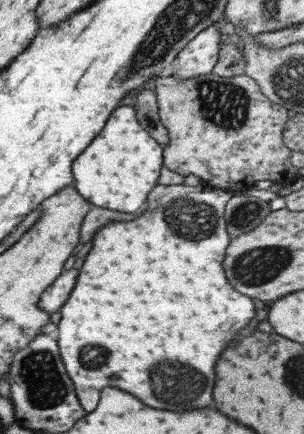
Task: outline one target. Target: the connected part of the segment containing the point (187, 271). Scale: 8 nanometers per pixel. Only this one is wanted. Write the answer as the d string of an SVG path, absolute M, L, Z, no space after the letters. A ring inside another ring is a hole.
M201 183L197 186L185 184L180 185L156 185L146 201L146 211L138 212L132 221L112 221L108 227L102 227L92 241L92 249L84 259L84 265L80 267L76 287L72 289L66 305L60 310L60 323L58 331L54 334L59 347L59 354L64 362L67 374L73 381L76 395L80 405L84 407L86 413L94 411L100 399L100 391L104 387L120 387L122 391L132 393L138 397L142 403L154 409L168 409L168 411L192 411L200 407L208 407L212 403L212 387L216 383L214 375L214 363L220 357L220 351L228 347L240 329L244 329L250 319L256 315L254 313L254 301L236 293L233 286L228 285L222 269L222 261L226 257L225 251L232 237L227 232L225 221L225 210L228 200L235 196L236 192L228 189L217 188L208 184Z

